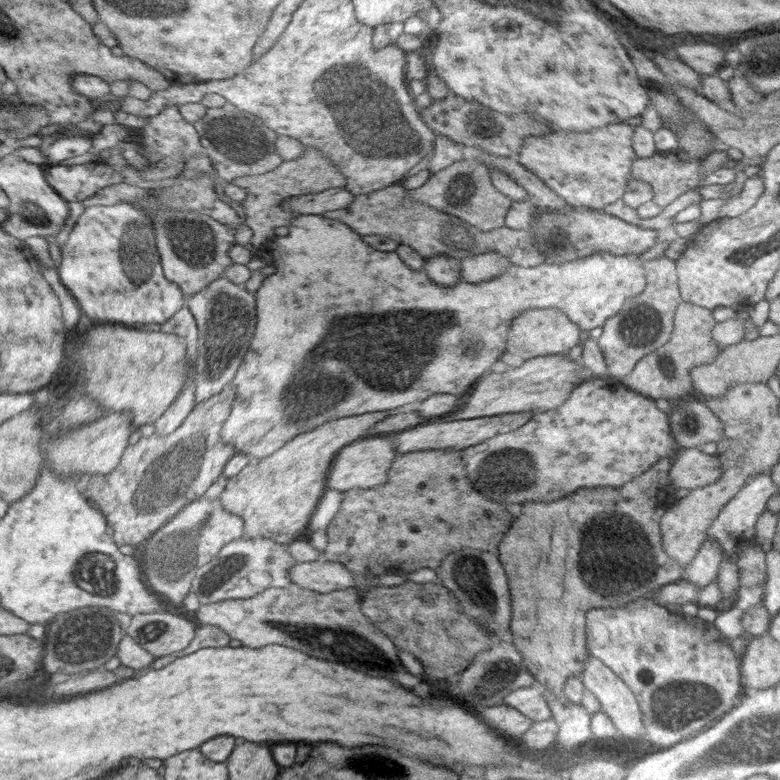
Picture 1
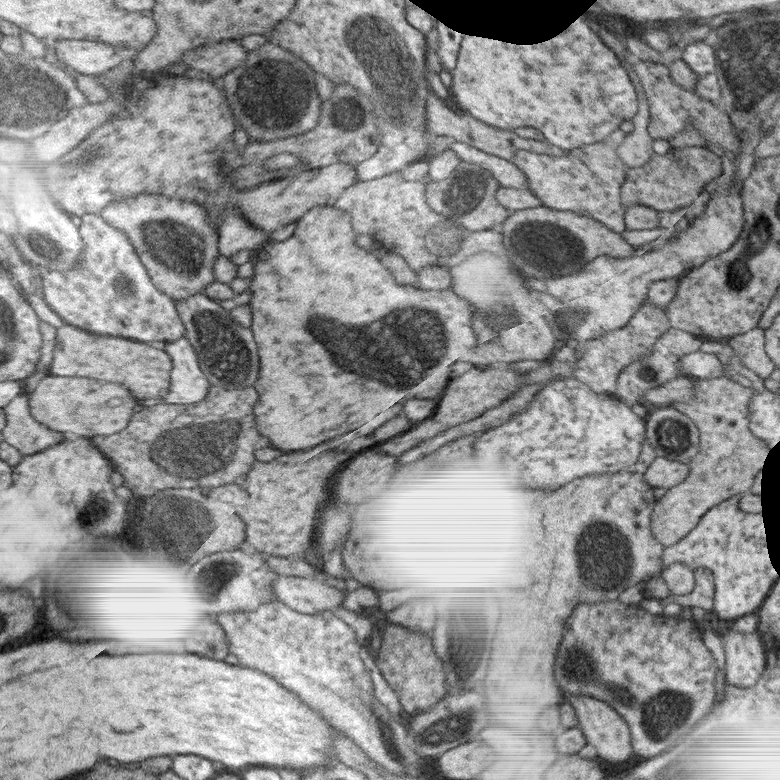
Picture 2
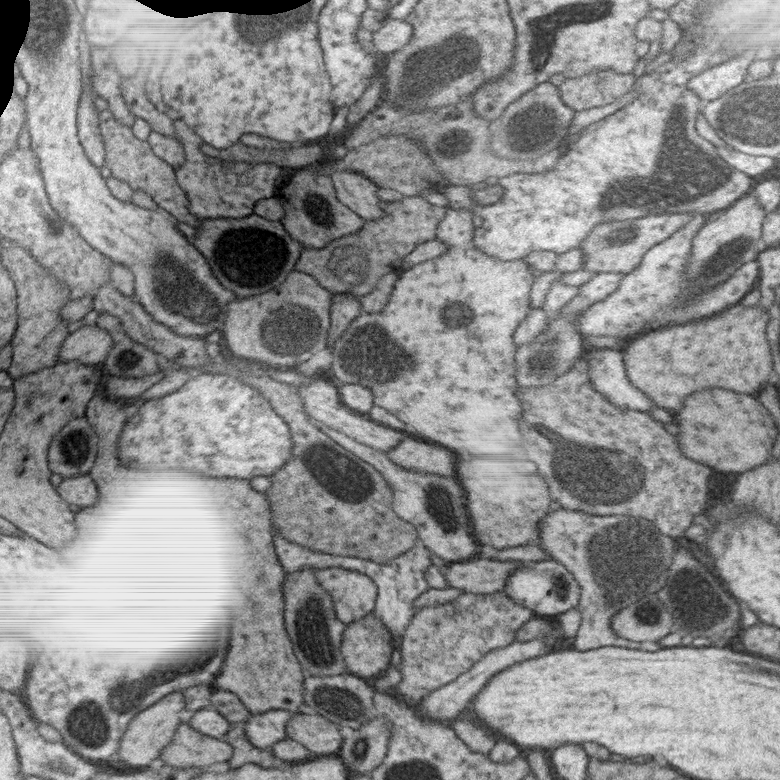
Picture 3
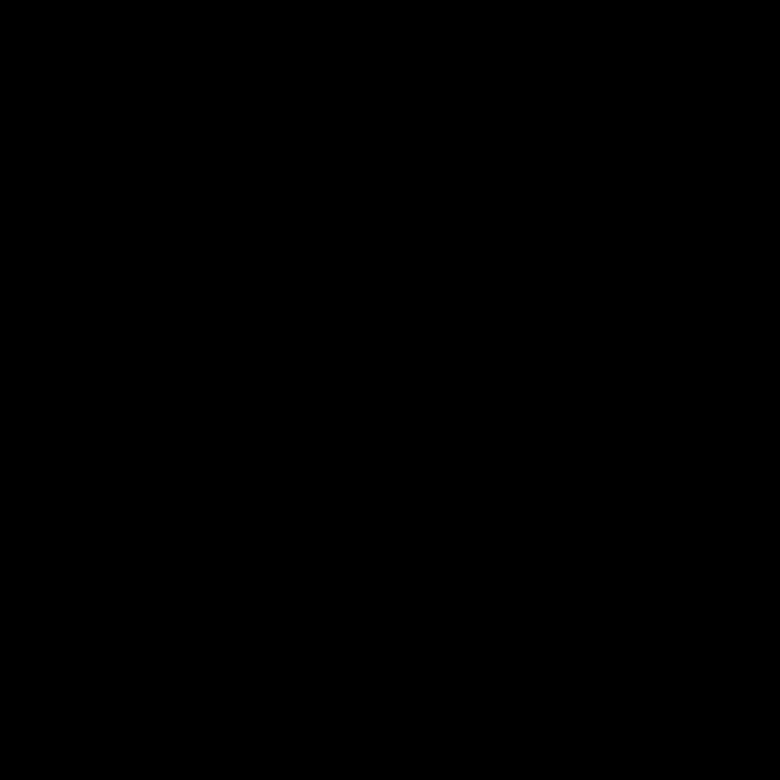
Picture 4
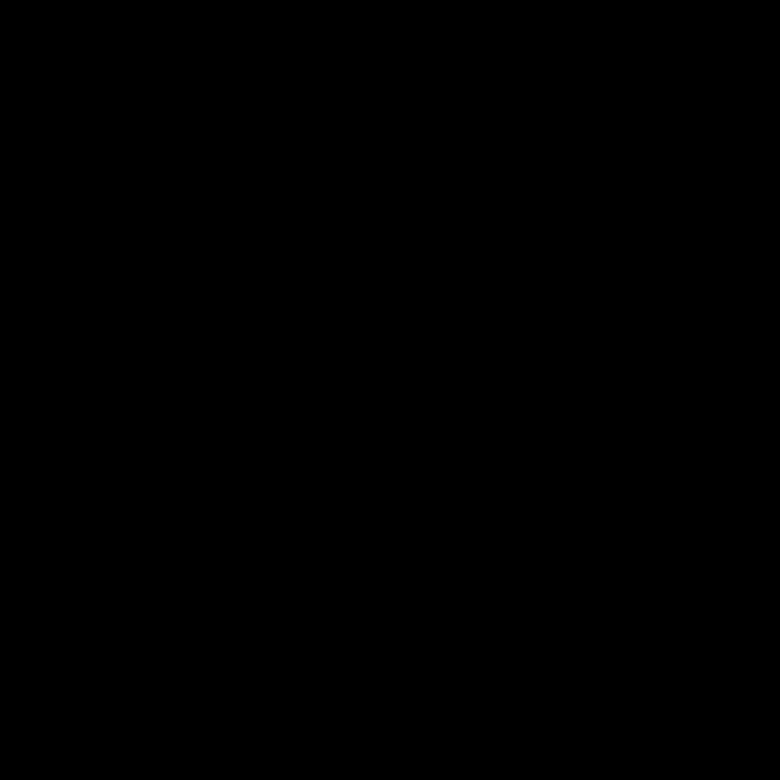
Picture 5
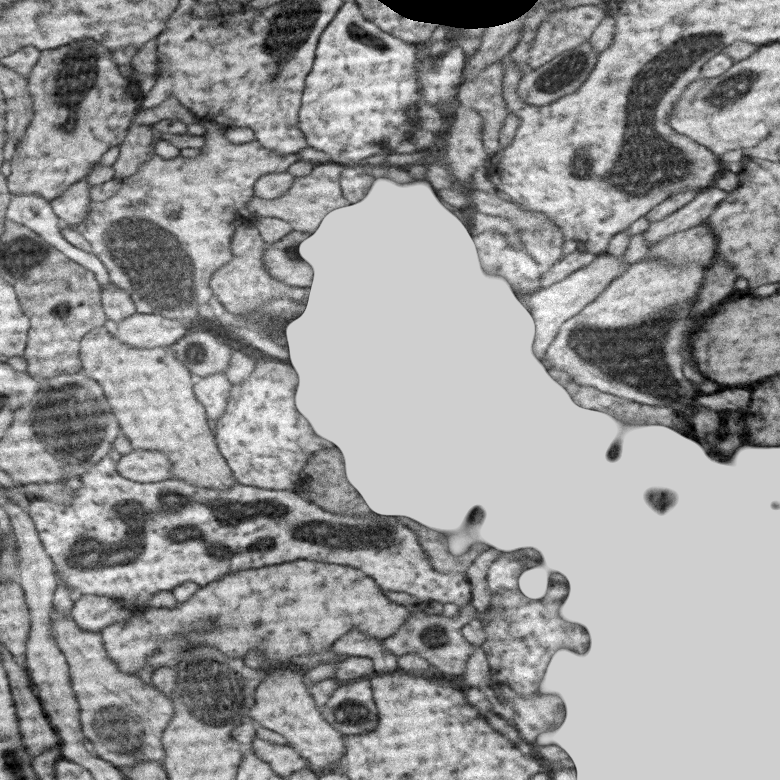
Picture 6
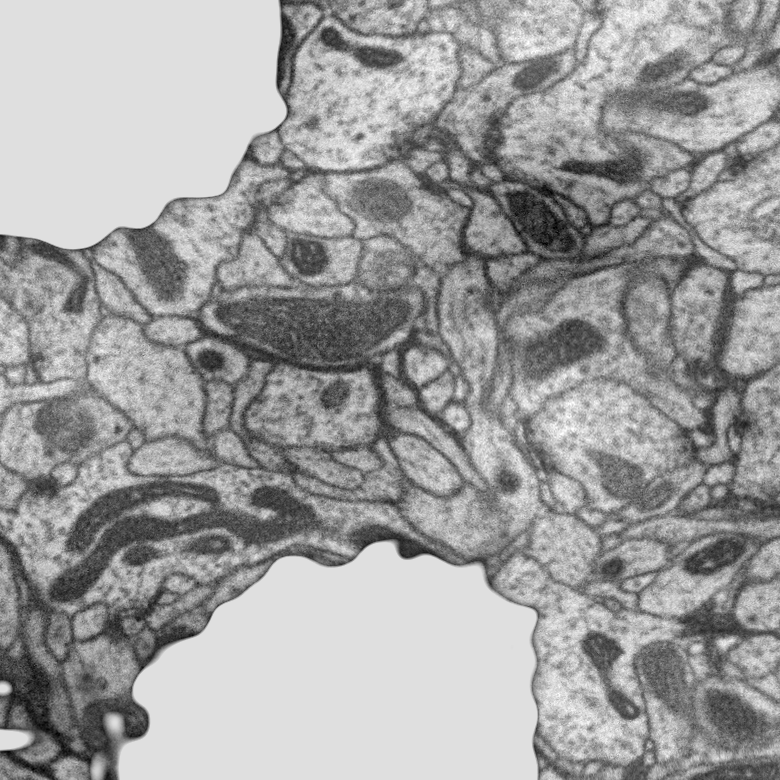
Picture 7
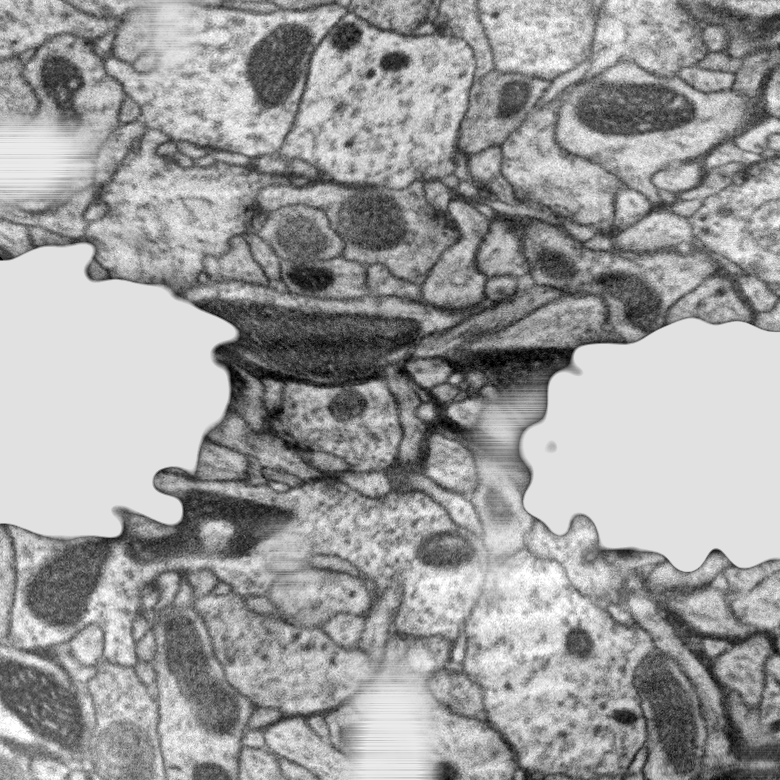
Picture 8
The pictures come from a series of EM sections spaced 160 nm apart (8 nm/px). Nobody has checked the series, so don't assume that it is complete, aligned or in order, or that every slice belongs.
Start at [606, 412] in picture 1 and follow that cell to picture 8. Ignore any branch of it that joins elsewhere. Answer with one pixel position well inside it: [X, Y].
[359, 422]

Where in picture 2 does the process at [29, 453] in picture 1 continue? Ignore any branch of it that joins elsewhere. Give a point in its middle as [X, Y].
[26, 435]

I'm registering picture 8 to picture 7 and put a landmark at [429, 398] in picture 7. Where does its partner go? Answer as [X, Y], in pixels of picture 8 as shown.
[432, 401]

